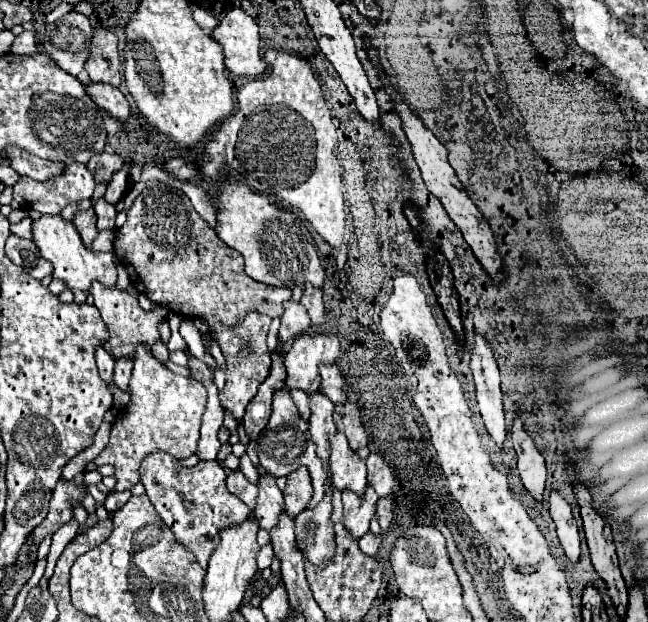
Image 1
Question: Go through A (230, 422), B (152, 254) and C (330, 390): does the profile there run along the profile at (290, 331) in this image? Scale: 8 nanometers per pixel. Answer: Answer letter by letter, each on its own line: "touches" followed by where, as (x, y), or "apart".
A: apart
B: touches (282, 308)
C: apart

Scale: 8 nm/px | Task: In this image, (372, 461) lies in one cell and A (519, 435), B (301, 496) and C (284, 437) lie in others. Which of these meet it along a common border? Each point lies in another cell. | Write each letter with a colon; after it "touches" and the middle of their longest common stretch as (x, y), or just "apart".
A: apart
B: apart
C: apart

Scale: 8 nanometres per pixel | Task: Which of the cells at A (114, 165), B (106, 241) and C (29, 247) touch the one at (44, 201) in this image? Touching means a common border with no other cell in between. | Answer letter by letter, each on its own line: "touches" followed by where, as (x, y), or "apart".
A: touches (91, 174)
B: apart
C: apart

